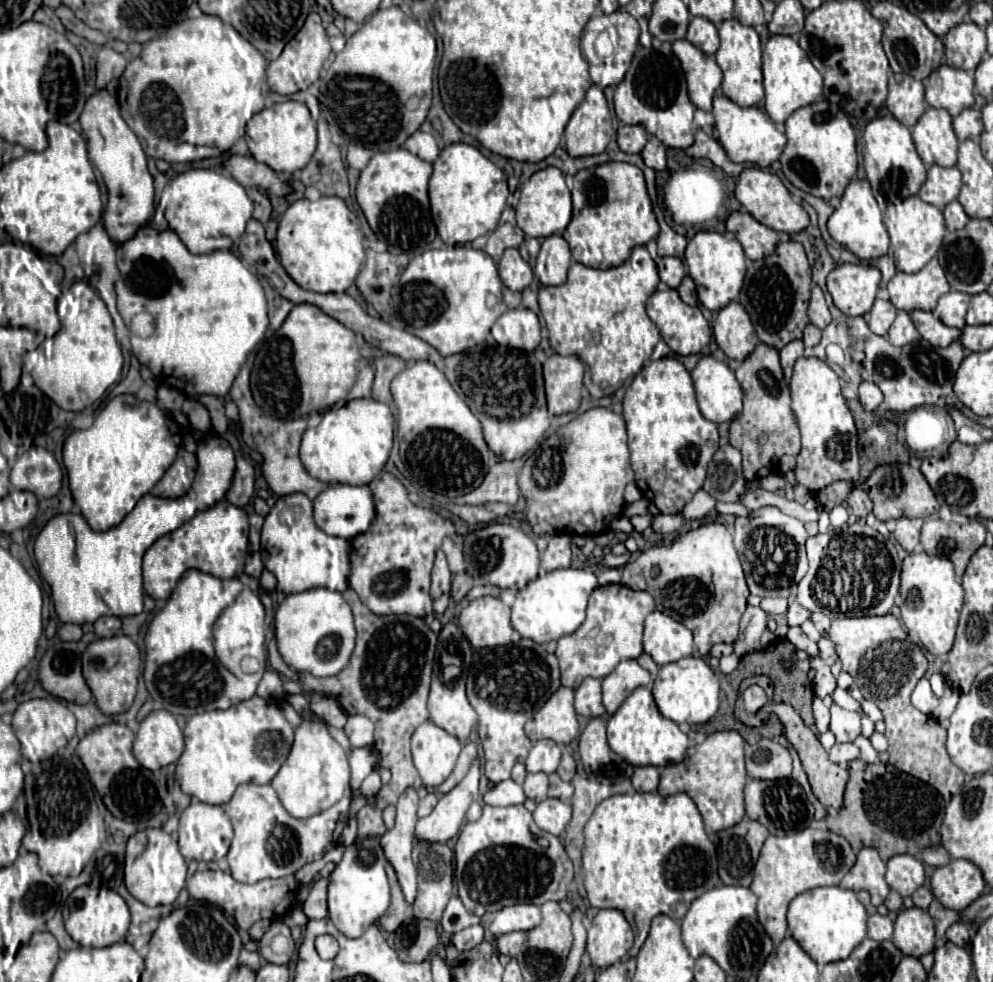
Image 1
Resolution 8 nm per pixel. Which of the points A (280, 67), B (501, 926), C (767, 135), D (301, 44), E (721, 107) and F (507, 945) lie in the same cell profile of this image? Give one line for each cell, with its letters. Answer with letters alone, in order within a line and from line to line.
A D
B
C E
F

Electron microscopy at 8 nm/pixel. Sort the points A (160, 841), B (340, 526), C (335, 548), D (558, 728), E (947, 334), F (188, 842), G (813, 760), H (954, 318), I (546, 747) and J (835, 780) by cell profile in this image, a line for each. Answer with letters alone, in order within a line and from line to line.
A
B
C
D
E
F
G J
H
I

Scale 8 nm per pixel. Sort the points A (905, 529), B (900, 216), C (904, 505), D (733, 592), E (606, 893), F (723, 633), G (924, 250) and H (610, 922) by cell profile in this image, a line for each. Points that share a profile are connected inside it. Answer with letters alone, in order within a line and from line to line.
A
B G
C
D F
E
H

